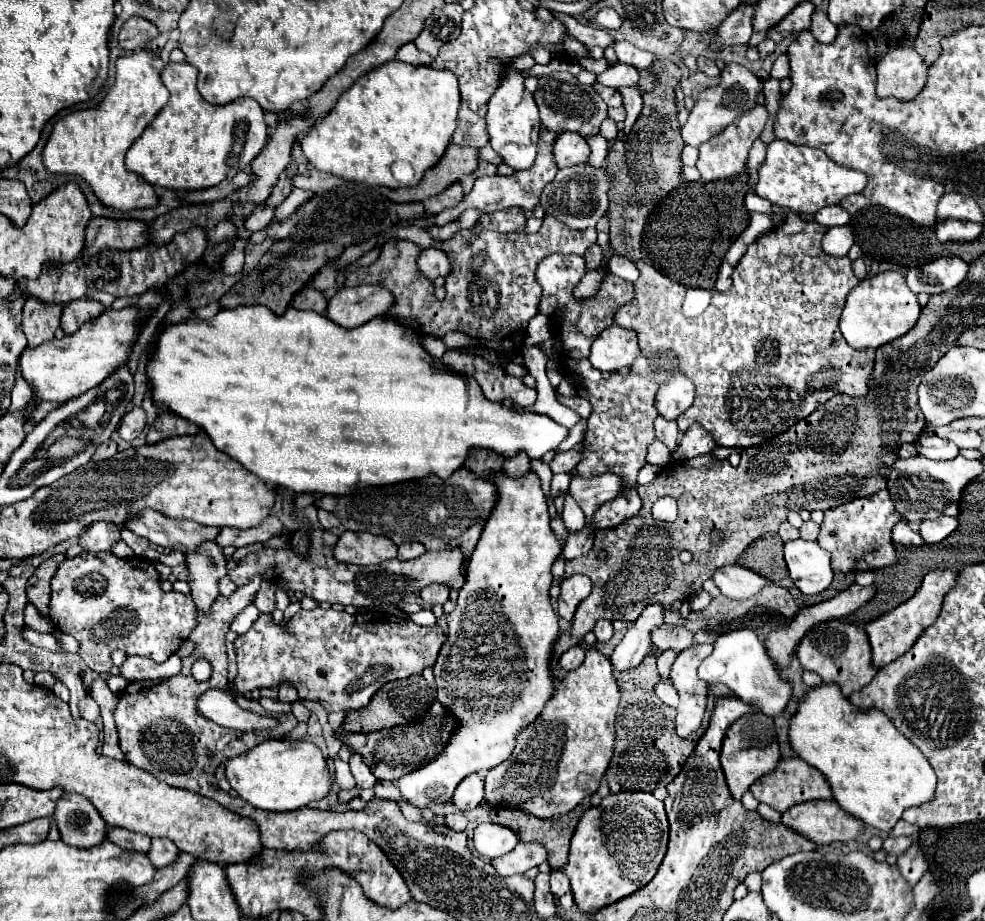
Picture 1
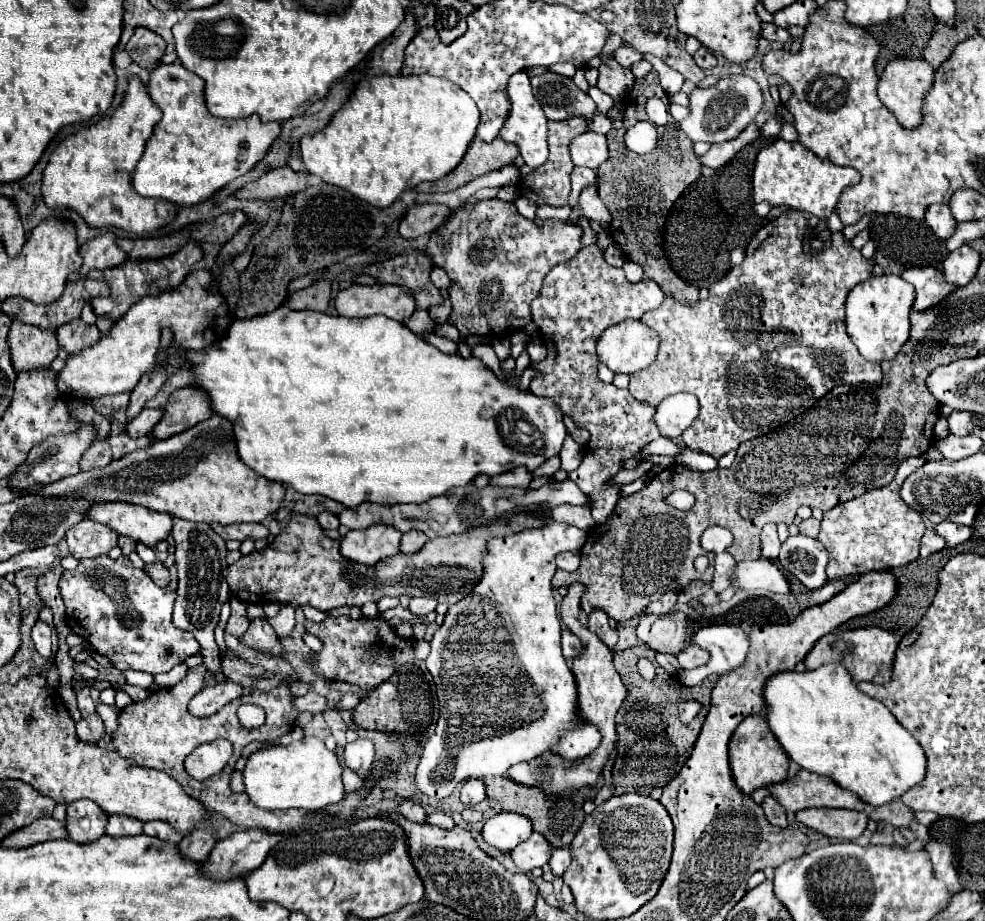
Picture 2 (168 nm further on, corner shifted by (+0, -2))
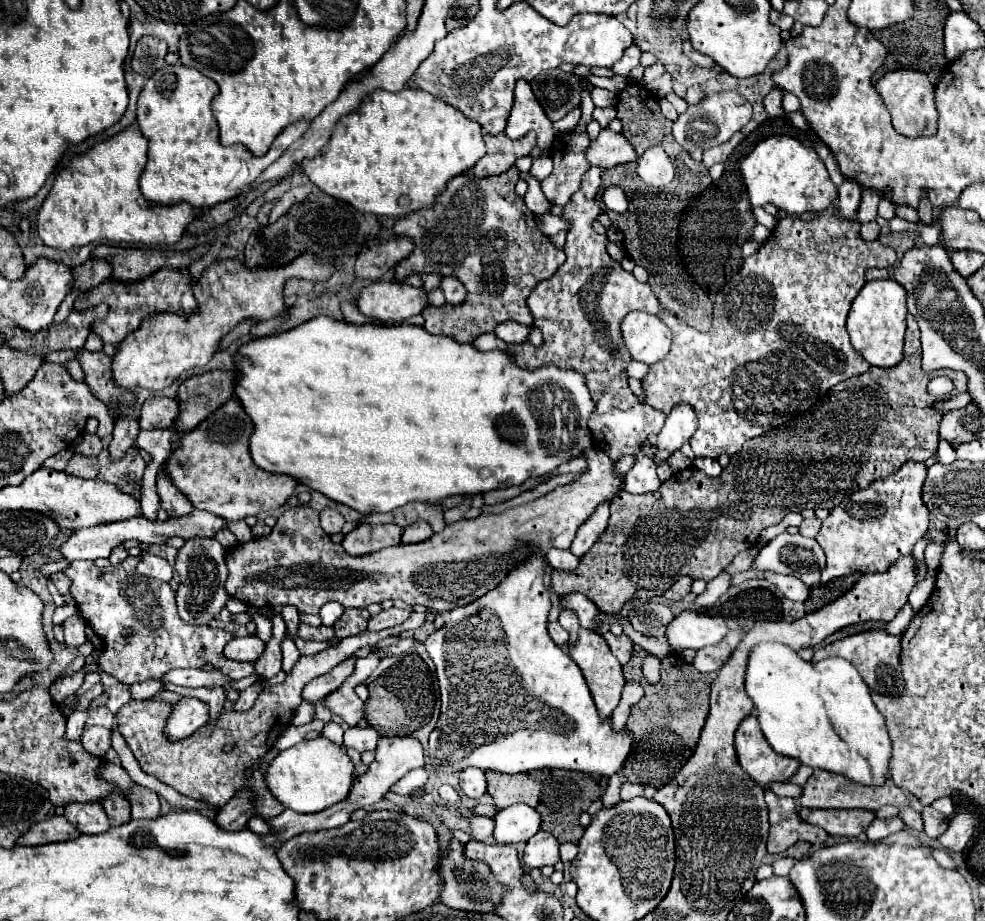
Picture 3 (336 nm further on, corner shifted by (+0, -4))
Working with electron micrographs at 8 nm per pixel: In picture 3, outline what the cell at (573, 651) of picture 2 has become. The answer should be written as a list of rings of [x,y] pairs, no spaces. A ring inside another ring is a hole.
[[[558,621],[548,623],[548,633],[556,641],[556,645],[566,645],[568,643],[568,631]]]

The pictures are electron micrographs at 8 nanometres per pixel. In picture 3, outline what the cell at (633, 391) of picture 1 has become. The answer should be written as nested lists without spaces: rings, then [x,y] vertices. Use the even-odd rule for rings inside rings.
[[[590,167],[582,179],[582,187],[568,205],[564,207],[564,217],[572,221],[572,229],[566,237],[564,265],[546,281],[536,285],[532,295],[528,297],[528,309],[534,317],[534,327],[542,331],[544,343],[540,347],[532,347],[526,343],[507,345],[494,333],[480,335],[474,345],[480,351],[488,349],[506,349],[513,361],[524,369],[536,369],[548,363],[556,363],[558,367],[576,367],[588,379],[588,387],[592,391],[592,399],[596,403],[596,413],[588,421],[590,431],[594,433],[594,443],[598,449],[604,449],[612,459],[622,455],[636,455],[636,465],[626,473],[624,489],[630,493],[656,493],[662,485],[656,475],[656,463],[640,453],[640,443],[650,435],[662,429],[666,415],[642,405],[628,387],[626,367],[632,361],[628,353],[620,323],[630,311],[639,310],[656,315],[660,303],[652,293],[648,283],[640,283],[632,273],[624,271],[618,261],[614,261],[608,251],[606,235],[598,235],[592,229],[592,221],[602,213],[596,195],[602,181],[602,169]]]

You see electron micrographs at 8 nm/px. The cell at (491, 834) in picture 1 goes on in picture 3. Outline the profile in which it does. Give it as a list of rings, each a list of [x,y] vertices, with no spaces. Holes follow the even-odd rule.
[[[516,803],[502,809],[496,817],[494,839],[500,845],[518,845],[526,843],[532,835],[540,831],[540,813],[526,803]]]

